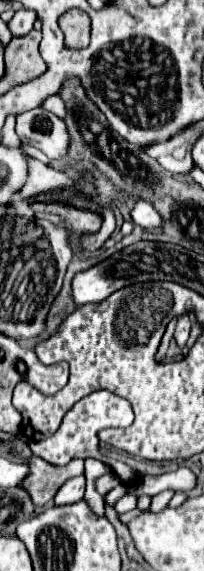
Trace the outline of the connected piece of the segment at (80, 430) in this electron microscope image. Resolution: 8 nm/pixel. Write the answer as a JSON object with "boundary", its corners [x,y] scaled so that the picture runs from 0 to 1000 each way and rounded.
{"boundary":[[[461,685],[431,695],[392,699],[324,723],[324,730],[314,730],[294,751],[275,755],[275,762],[255,762],[255,765],[235,765],[216,772],[147,772],[137,779],[147,779],[167,797],[186,797],[206,804],[235,804],[235,811],[255,811],[255,814],[324,814],[324,811],[343,811],[343,804],[373,804],[373,800],[392,800],[392,804],[422,804],[422,800],[500,804],[549,818],[549,825],[598,839],[598,846],[647,849],[647,846],[676,842],[676,828],[637,814],[618,814],[598,807],[569,807],[569,804],[500,800],[480,793],[480,755],[490,751],[618,750],[647,743],[647,737],[657,737],[657,723],[647,723],[647,713],[637,713],[637,706],[618,699],[569,695],[539,685]]]}

